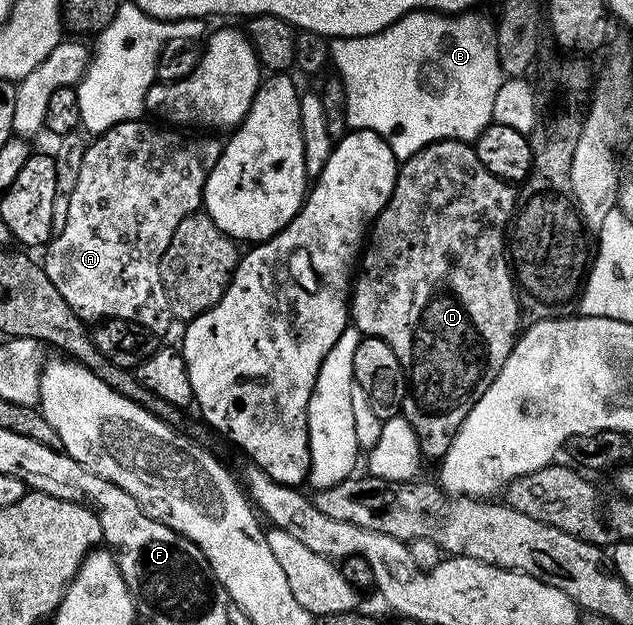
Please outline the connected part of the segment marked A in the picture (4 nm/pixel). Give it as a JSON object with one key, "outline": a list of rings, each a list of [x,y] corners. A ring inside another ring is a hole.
{"outline":[[[136,119],[109,127],[86,146],[77,183],[69,195],[65,229],[52,236],[45,246],[47,254],[41,257],[45,275],[49,275],[53,287],[61,291],[61,299],[84,322],[98,323],[116,317],[140,322],[152,331],[172,324],[169,299],[161,283],[161,259],[165,247],[169,247],[169,239],[173,239],[173,231],[177,231],[177,223],[191,213],[200,212],[203,188],[217,159],[221,159],[224,146],[215,135],[186,137],[183,133],[186,132]]]}

